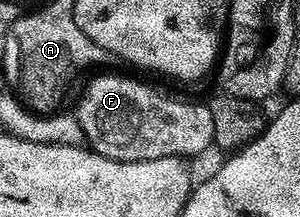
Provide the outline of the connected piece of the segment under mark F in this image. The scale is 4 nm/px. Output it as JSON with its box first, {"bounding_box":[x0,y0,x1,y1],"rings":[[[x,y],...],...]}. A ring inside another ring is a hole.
{"bounding_box":[74,73,214,161],"rings":[[[107,73],[91,78],[93,81],[85,87],[80,97],[80,106],[74,109],[76,122],[82,127],[93,153],[101,153],[104,157],[119,161],[145,161],[163,157],[192,159],[195,153],[213,144],[214,119],[207,104],[179,101],[132,77],[115,77]]]}

